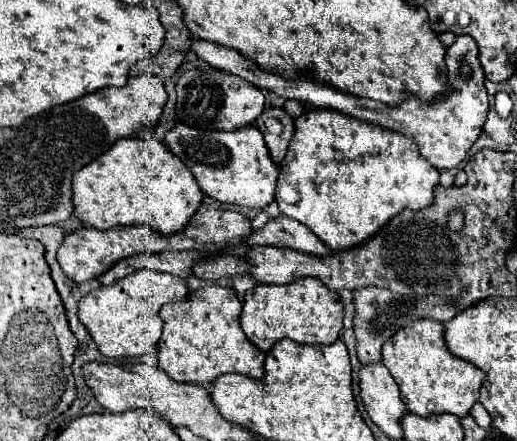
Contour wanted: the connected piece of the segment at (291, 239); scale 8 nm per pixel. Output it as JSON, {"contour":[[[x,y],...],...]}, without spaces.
{"contour":[[[280,214],[278,218],[272,218],[262,230],[252,232],[246,244],[248,246],[270,244],[278,248],[292,248],[292,250],[300,250],[304,254],[318,256],[318,258],[324,258],[330,254],[330,250],[320,242],[320,238],[310,228],[306,228],[298,220],[288,218],[284,214]]]}

